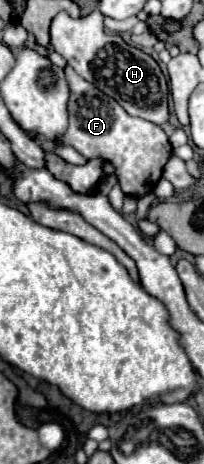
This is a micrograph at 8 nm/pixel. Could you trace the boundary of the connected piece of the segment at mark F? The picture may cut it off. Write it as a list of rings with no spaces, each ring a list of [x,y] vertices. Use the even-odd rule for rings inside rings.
[[[66,65],[66,75],[70,83],[70,125],[62,137],[62,143],[74,147],[86,159],[102,157],[104,161],[112,163],[116,167],[118,183],[126,195],[142,197],[150,193],[172,153],[166,133],[146,119],[130,117],[112,97],[104,95],[90,81],[82,79],[70,65]]]

